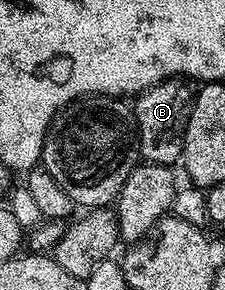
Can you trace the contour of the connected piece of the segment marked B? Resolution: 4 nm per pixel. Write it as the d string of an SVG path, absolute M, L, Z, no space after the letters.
M185 78L161 80L155 86L137 93L131 107L137 123L137 151L142 161L170 166L180 161L185 127L191 114L194 95L194 85Z

